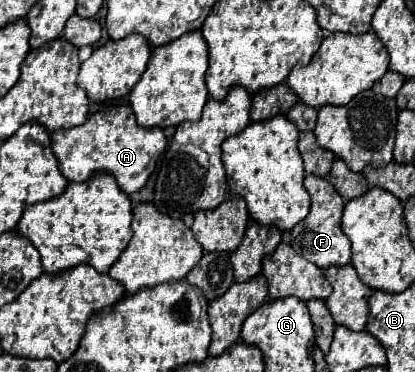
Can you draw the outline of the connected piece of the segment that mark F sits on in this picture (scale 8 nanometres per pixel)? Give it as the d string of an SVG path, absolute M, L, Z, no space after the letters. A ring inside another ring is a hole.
M306 176L304 178L304 188L308 190L308 194L312 198L312 206L310 206L308 216L302 222L298 222L292 228L292 232L288 232L288 244L302 258L306 258L308 262L316 264L322 270L326 270L330 266L346 266L346 264L350 264L350 240L340 230L340 218L342 218L342 210L344 210L344 200L338 196L338 192L334 192L334 186L324 178Z

